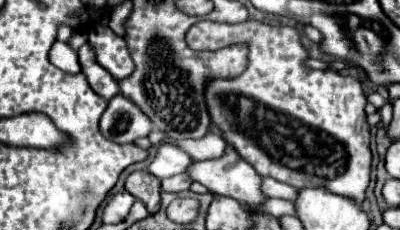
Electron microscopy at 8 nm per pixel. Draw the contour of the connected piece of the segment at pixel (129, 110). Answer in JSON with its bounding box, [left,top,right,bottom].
[100,95,152,143]

